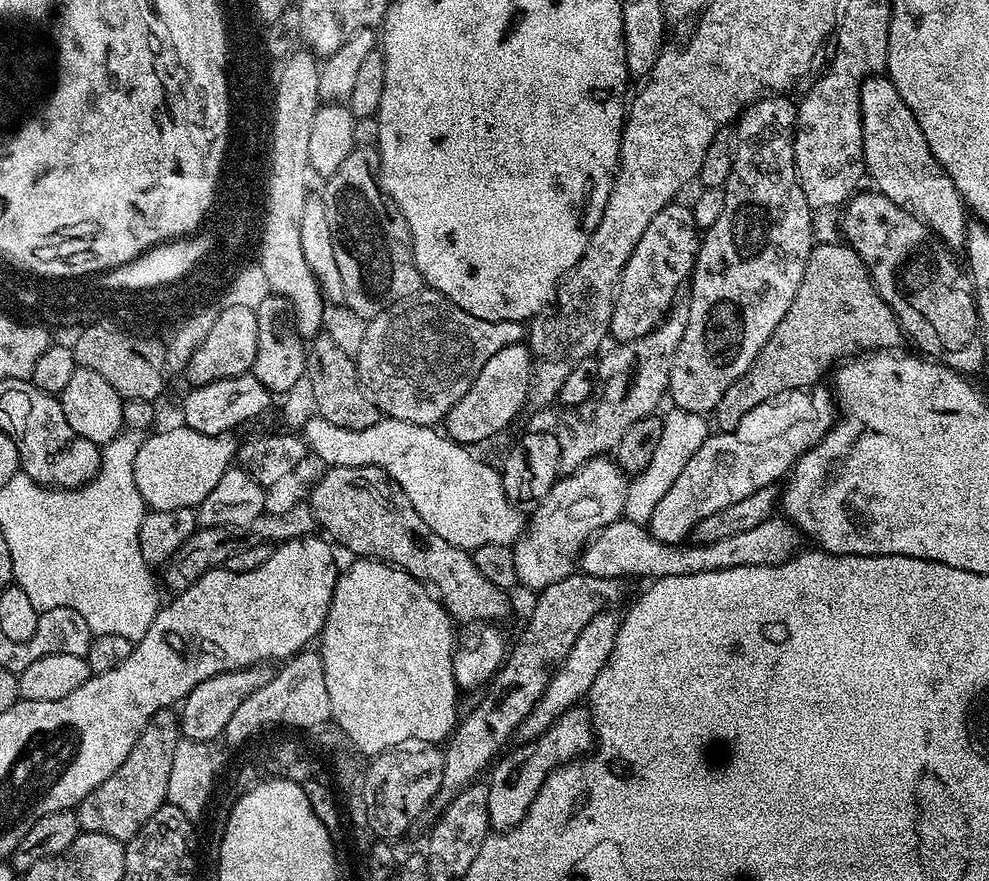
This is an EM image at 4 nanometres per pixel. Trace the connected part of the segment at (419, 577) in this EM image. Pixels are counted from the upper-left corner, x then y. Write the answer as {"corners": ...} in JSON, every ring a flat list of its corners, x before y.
{"corners":[[335,466,324,470,319,479,311,485,312,500,310,507,312,516,321,529,325,528,337,545,349,548,353,557,382,560,385,564,395,564,413,581,427,586,437,600,444,605,453,621,467,626,477,622,500,622,508,612,509,593,505,589,494,586,494,582,486,582,478,566,474,566,471,555,465,549,446,542,439,534,434,534,430,526,414,510,410,498,380,468,338,468]]}

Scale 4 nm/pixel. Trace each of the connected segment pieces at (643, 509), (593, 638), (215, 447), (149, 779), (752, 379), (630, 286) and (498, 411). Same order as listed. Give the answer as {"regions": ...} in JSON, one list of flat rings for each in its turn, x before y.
{"regions":[[[677,408,670,410,663,417,662,438,658,440,658,447,650,460,650,465,627,485,624,514,627,519,636,524,645,525,651,521,658,502,670,490,675,479,685,468,686,462,697,452,698,447,702,446,702,442,708,440,710,435,707,419,704,416]],[[612,610,599,612,586,626,586,630,578,634,578,642,574,642,570,654,553,671,542,698,520,723,518,736,521,741,536,740,566,710,577,707,587,697,588,691,594,686,594,678,598,678,600,671,608,665,608,659,616,645,616,635,620,632,622,620,614,613]],[[184,424,153,434,141,441,134,462,135,484,153,511,197,507,232,466,238,447,231,435,206,435]],[[172,708,158,710,152,716,152,723,147,724,142,734,134,742,128,757,86,798,76,805,76,821,81,832,106,834,110,838,127,842,146,826,146,822,167,801,167,786,170,766,174,759,176,744,182,739,180,717]],[[820,242,813,247,810,258,806,262,804,280,798,286,798,294,790,306,788,313,774,326,774,334,770,334,768,341,762,346,758,358,730,386,726,386,726,394,718,402,714,419,715,427,721,432,733,432,754,410,754,406,762,406,770,398,782,394,788,388,806,388,821,383,824,375,831,373,837,366,845,363,849,358,855,358,861,354,871,354,881,350,896,350,901,347,902,333,900,323,890,310,890,306,880,297,872,275,862,262,862,258,853,248,849,248,844,242]],[[673,202,658,210,658,214,654,214,654,222,646,226,646,234,638,238,638,246,634,246,634,254,630,254,616,290,613,329,632,328,633,337,647,336,667,316,668,309,677,299,676,291,689,283,692,270,696,267,701,237,691,207,680,203]],[[523,343,506,346,506,350,498,350,486,366,474,378,470,390,466,390,463,398,453,406,446,417,446,432,456,443,465,446,480,444,491,436,496,436,530,400,532,391,532,354]]]}

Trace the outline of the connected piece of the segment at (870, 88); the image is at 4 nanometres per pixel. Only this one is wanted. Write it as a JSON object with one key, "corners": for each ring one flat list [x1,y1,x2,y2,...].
{"corners":[[887,75,869,76,865,80,860,91,860,109,864,123,864,166,876,183,875,191,917,216,946,247,963,249,968,243,970,223,965,202,934,158,910,106,902,102]]}

